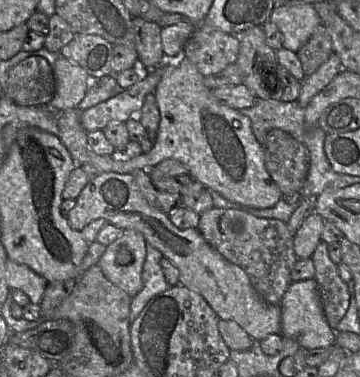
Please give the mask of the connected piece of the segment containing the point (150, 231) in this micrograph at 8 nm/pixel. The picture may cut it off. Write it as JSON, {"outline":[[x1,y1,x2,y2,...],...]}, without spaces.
{"outline":[[100,173,97,177,89,180,75,201,75,207,66,214,69,225,74,230,81,231,90,222,96,219,105,219,118,228,139,231,148,244,159,250,164,258,167,258,179,269,180,284,201,295,220,319,238,324,250,335,253,342,259,342,271,334,280,334,280,307,265,302,253,288,246,272,218,253,197,228,179,229,171,222,167,214,153,208,140,191,135,177,130,173]]}

